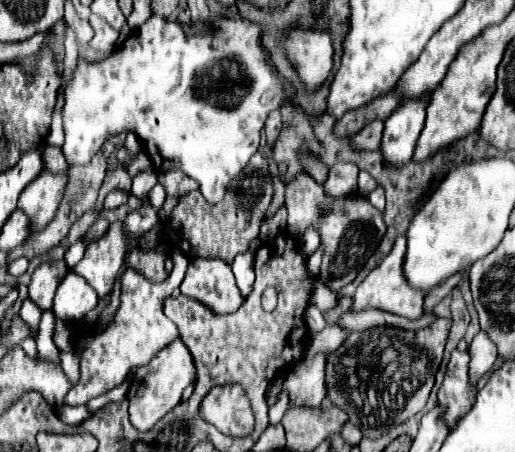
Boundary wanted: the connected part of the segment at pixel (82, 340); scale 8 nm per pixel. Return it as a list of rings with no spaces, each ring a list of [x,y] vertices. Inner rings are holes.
[[[173,250],[173,272],[161,284],[149,282],[133,268],[125,270],[125,274],[121,276],[121,306],[115,322],[97,336],[93,336],[93,326],[75,332],[75,344],[85,344],[85,352],[81,354],[81,378],[77,386],[73,386],[65,396],[65,406],[85,406],[91,398],[113,390],[131,374],[133,368],[145,366],[163,346],[179,338],[177,326],[173,326],[173,322],[163,314],[163,302],[183,282],[187,264],[189,260],[185,258],[185,254]]]

